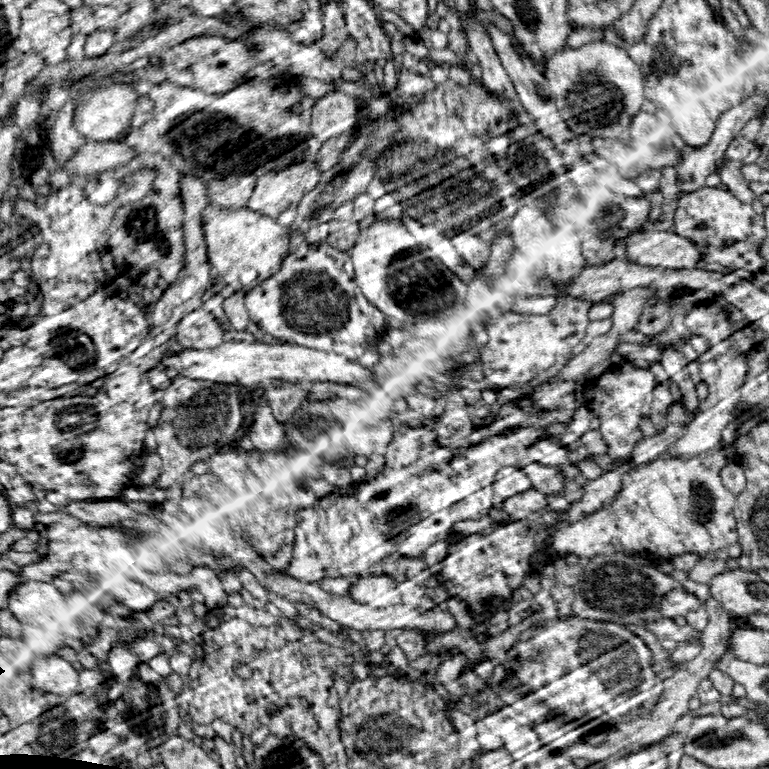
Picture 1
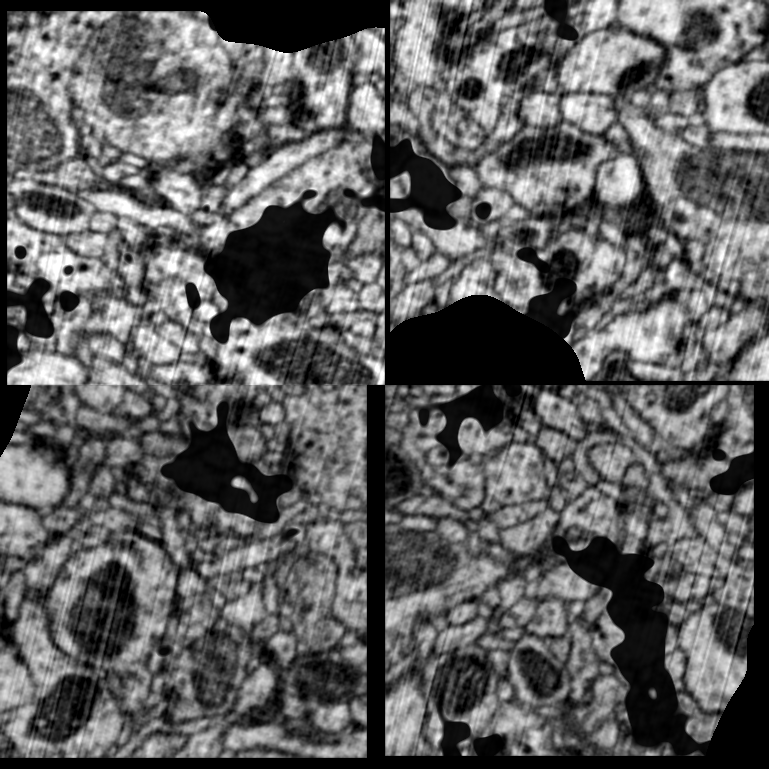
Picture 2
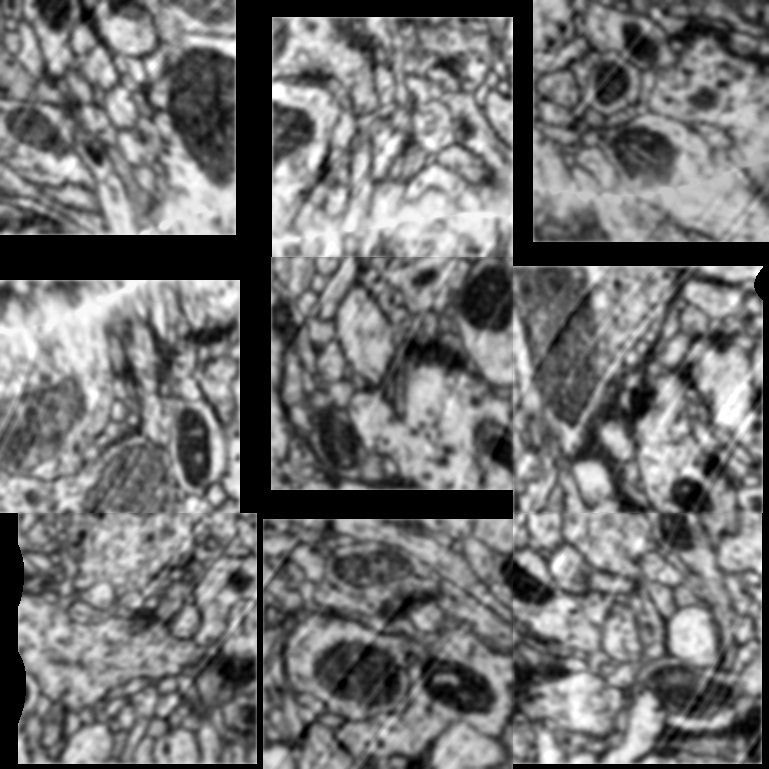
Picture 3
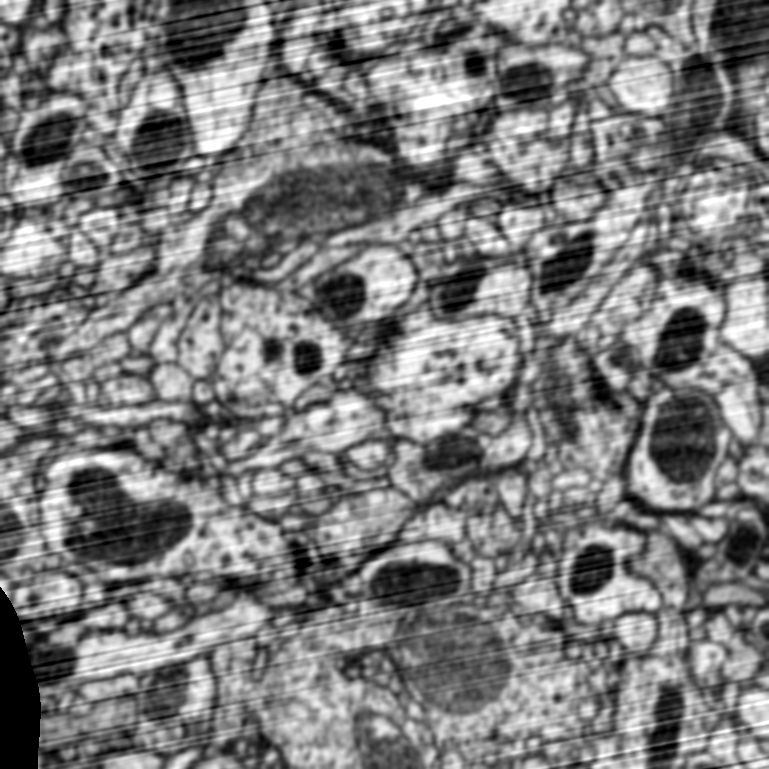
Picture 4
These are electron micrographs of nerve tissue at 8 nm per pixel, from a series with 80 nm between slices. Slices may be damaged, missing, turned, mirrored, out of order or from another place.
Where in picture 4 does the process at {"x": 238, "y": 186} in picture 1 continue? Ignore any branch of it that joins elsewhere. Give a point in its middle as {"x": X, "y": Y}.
{"x": 577, "y": 196}

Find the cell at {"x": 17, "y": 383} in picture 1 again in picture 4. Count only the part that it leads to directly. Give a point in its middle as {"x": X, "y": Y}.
{"x": 746, "y": 329}

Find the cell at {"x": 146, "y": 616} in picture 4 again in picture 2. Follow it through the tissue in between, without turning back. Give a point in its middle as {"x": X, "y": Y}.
{"x": 335, "y": 297}

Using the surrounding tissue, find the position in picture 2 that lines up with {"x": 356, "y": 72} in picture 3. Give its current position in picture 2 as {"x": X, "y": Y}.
{"x": 696, "y": 470}

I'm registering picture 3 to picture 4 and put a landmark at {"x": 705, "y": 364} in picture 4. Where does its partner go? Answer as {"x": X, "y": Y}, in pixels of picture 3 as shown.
{"x": 427, "y": 701}

